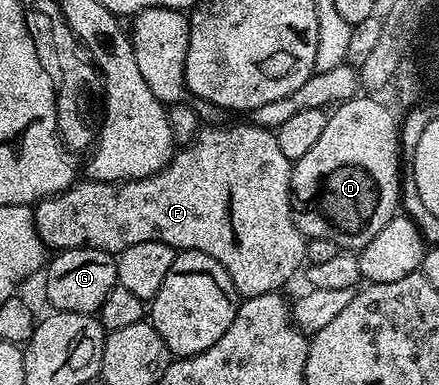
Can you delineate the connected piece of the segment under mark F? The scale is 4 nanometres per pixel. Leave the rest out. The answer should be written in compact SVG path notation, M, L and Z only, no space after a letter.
M246 122L246 124L229 124L226 128L209 127L213 126L202 127L193 141L178 147L174 151L173 157L169 159L169 164L163 166L163 170L159 170L147 178L123 180L120 182L103 182L102 180L85 178L82 179L82 184L81 181L75 182L66 192L60 192L58 196L49 196L46 200L37 201L33 208L33 221L46 249L94 248L95 250L120 254L123 250L127 250L127 246L135 246L135 242L158 240L164 244L170 244L175 250L211 254L211 258L215 258L219 262L219 266L223 266L223 270L227 270L227 274L235 286L238 297L248 298L284 289L284 284L300 270L301 264L303 268L303 265L306 263L305 245L307 243L307 237L298 230L297 224L293 221L293 197L291 195L293 164L287 158L287 154L283 154L283 150L279 150L276 131L261 128L252 122Z

